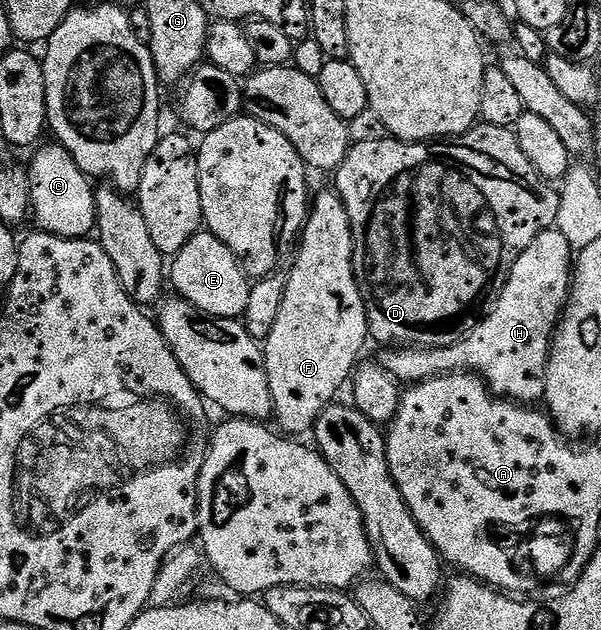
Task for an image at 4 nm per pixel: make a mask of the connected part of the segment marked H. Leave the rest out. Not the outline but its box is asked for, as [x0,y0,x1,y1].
[381,228,572,406]

